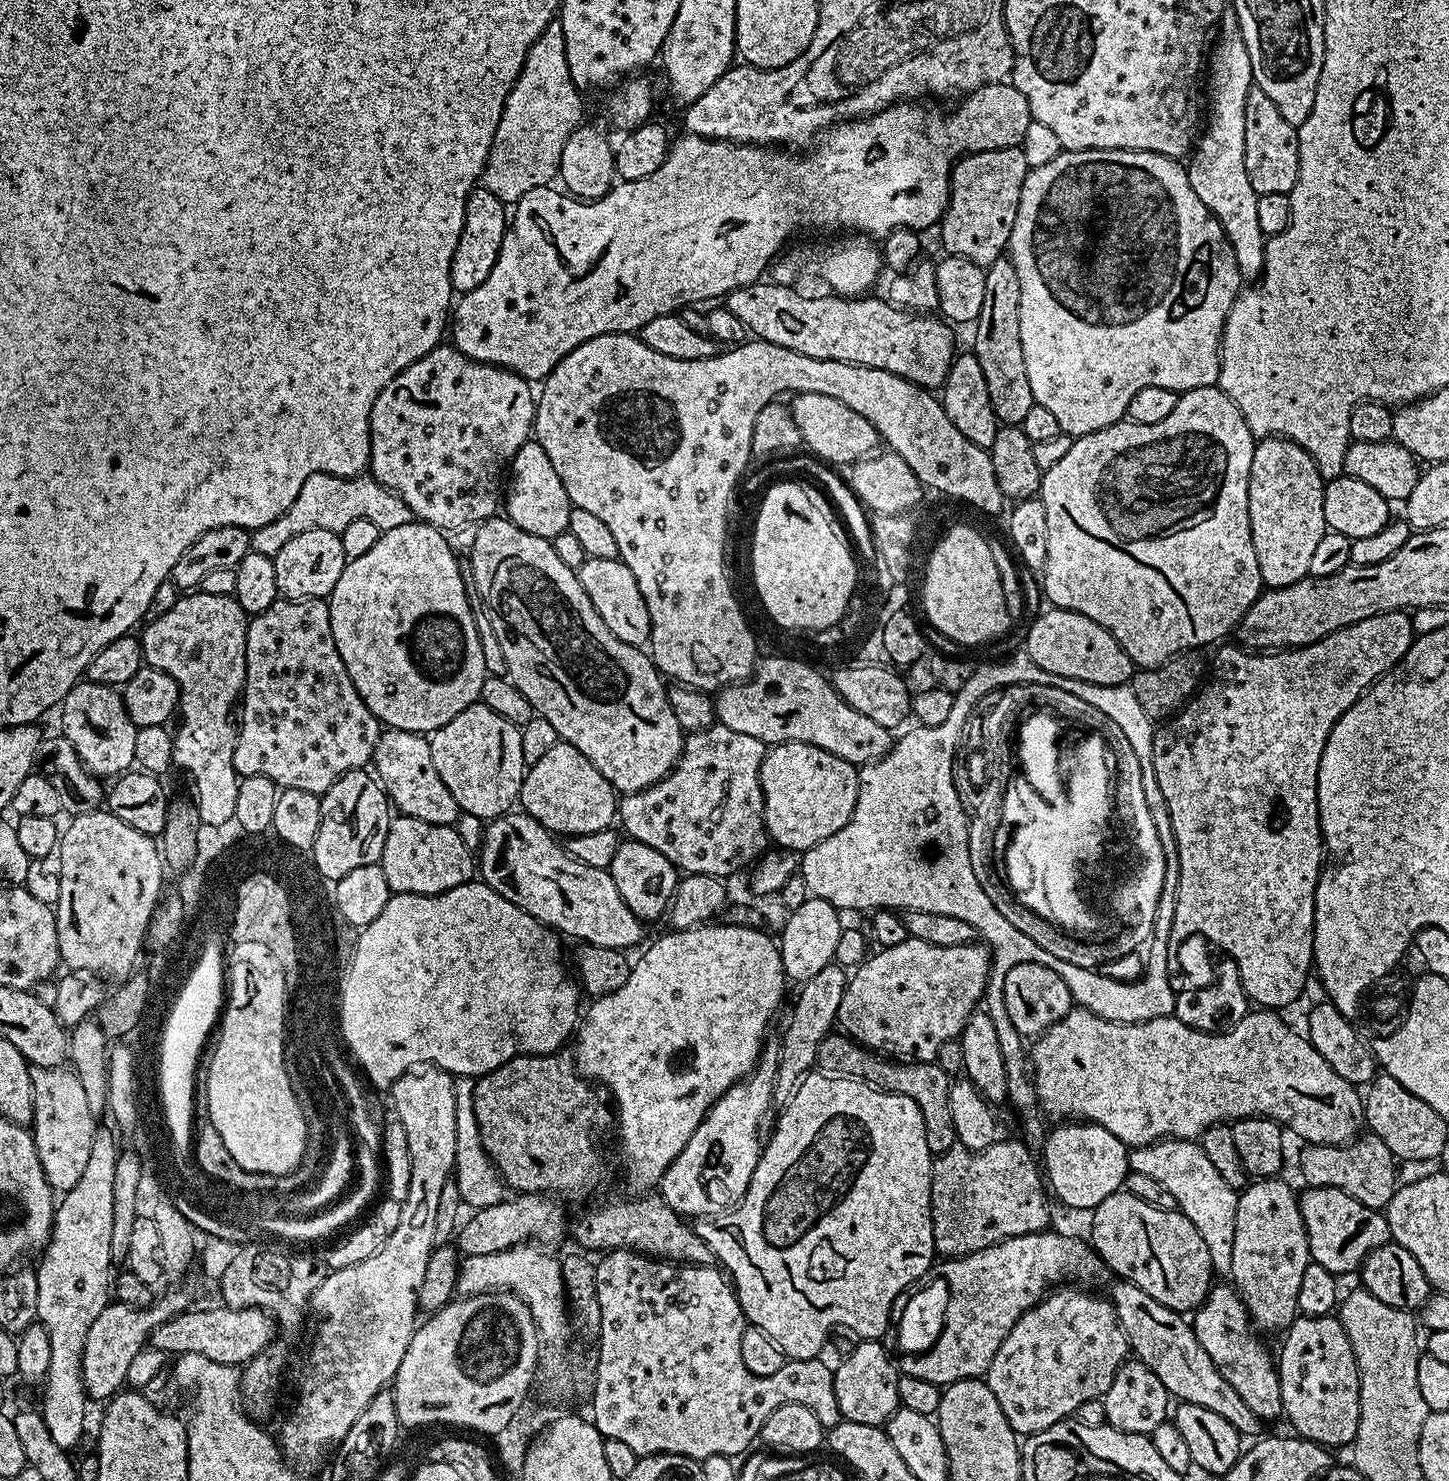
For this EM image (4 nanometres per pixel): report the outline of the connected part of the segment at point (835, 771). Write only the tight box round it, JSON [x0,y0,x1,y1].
[760,742,860,854]

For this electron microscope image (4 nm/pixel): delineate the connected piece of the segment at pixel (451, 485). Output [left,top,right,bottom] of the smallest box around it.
[368,346,536,534]

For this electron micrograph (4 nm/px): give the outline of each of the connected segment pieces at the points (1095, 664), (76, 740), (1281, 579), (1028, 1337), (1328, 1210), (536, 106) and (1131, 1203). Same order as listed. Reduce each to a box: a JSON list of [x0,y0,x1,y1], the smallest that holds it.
[[1026,607,1134,686],[59,682,136,778],[1248,438,1329,589],[986,1286,1129,1437],[1298,1187,1392,1277],[482,22,585,205],[1090,1190,1214,1314]]

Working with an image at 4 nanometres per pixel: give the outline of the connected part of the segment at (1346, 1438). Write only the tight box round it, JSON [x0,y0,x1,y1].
[1278,1315,1360,1450]

